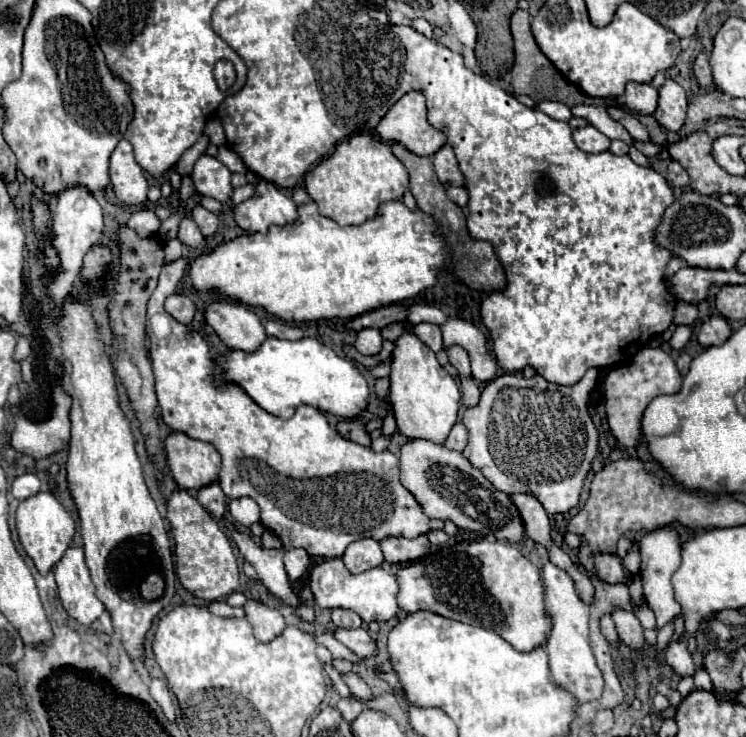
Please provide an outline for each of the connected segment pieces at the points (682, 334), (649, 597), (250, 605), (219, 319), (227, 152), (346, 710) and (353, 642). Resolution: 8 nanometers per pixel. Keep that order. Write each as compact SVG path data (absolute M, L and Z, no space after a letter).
M680 325L680 327L674 331L674 335L672 335L672 339L670 339L670 345L672 345L674 349L682 349L682 347L688 343L690 335L692 335L692 327Z
M670 527L656 529L640 539L640 553L642 553L640 575L644 579L644 597L648 601L648 607L654 611L654 615L658 619L658 627L664 627L670 619L674 619L680 613L680 605L674 599L674 591L672 591L672 583L670 583L672 573L680 565L680 547L682 547L680 535Z
M252 599L244 605L244 609L246 609L246 619L254 629L254 637L260 643L270 643L286 627L284 617L280 615L278 609L266 607L266 605L262 605L258 601L252 601Z
M214 301L206 309L206 323L230 349L252 353L266 339L260 315L236 301Z
M220 147L220 149L218 149L218 159L220 159L232 173L246 173L246 171L248 171L246 165L244 165L244 161L242 161L232 149L228 149L228 147Z
M340 699L336 707L338 707L338 711L342 713L342 717L344 717L346 721L354 721L354 719L360 715L360 711L364 709L364 707L362 707L362 703L360 703L358 699L350 699L350 701Z
M336 629L334 637L344 643L350 651L354 651L358 657L374 657L376 655L376 643L364 629Z

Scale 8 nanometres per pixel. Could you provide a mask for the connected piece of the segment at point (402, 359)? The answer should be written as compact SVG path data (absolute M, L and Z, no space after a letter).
M406 329L394 341L390 367L392 367L390 401L392 401L398 429L408 439L428 439L442 445L458 417L460 387L436 361L434 351L426 343L422 343L410 329Z

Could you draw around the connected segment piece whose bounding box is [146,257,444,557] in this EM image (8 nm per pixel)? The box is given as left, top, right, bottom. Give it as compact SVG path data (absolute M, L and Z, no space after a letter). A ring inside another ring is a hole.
M184 257L166 263L160 271L158 287L154 289L152 297L148 299L146 307L146 333L150 337L150 363L154 369L156 379L156 395L160 405L160 417L162 421L172 429L186 433L192 439L202 439L212 443L218 453L222 455L222 471L220 471L220 487L222 491L234 499L234 497L252 497L260 507L260 523L270 529L274 535L280 537L284 543L284 549L302 547L308 551L308 555L320 555L320 557L342 557L346 547L352 541L372 537L376 541L384 537L418 537L434 529L444 529L444 521L436 521L426 517L422 505L416 501L416 497L402 487L400 483L400 469L398 469L398 457L390 451L376 453L368 447L362 447L358 443L350 443L348 439L342 439L338 431L328 423L326 415L310 405L302 405L296 409L294 417L280 419L276 415L266 413L260 405L256 405L242 389L232 387L230 383L214 383L212 373L216 359L210 353L208 343L192 331L188 325L182 325L164 312L164 299L172 295L178 289L178 281L182 279L184 271L188 267L188 261ZM158 320L172 322L172 333L161 328L156 328Z

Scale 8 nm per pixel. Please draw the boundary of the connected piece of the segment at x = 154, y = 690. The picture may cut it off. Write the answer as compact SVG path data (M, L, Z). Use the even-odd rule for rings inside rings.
M152 679L150 695L156 699L156 703L162 707L162 711L166 711L166 715L170 715L170 719L176 721L174 705L172 705L172 699L170 699L170 689L168 689L164 679Z

